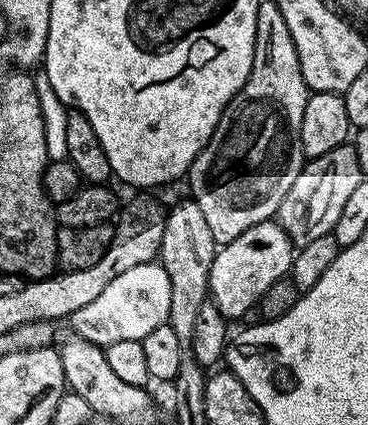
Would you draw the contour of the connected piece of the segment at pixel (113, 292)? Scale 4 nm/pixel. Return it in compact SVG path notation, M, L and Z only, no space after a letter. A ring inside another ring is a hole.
M155 262L120 274L120 278L114 279L104 289L104 294L70 316L68 327L73 335L83 336L105 350L112 342L143 340L152 334L152 330L156 330L156 326L169 321L171 310L172 285L168 283L168 274L164 274L161 263Z

